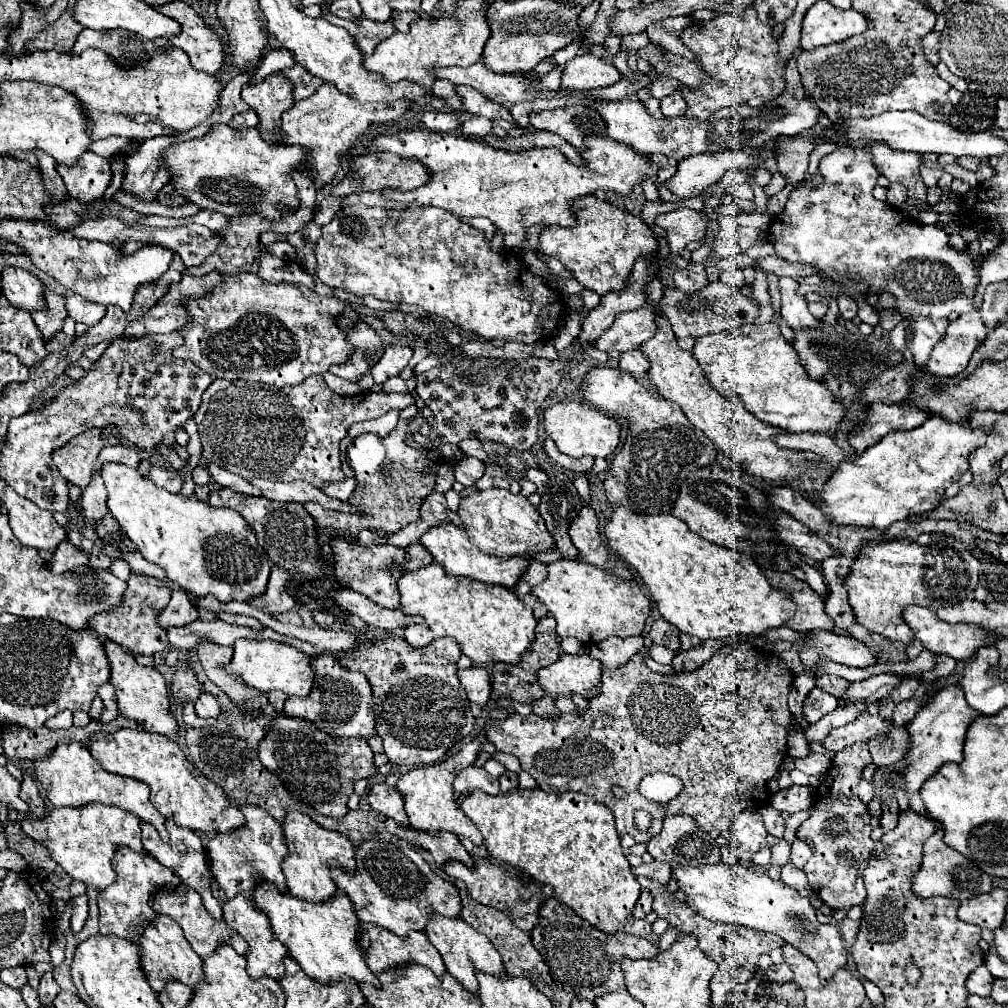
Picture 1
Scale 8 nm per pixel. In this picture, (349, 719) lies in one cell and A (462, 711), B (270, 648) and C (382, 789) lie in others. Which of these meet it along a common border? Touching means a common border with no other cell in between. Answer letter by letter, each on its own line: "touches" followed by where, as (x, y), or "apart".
A: touches (371, 689)
B: touches (312, 685)
C: apart

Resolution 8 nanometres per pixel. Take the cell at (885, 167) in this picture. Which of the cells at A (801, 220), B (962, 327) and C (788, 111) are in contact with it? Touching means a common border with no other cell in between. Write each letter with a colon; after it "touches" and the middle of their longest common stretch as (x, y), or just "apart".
A: touches (873, 160)
B: apart
C: apart

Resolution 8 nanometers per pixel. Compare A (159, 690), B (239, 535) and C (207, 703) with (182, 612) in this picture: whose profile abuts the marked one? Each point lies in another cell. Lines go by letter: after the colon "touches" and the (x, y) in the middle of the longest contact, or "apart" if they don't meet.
A: apart
B: touches (183, 590)
C: apart

